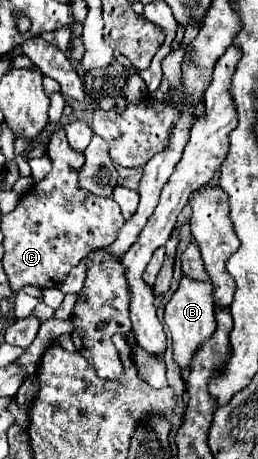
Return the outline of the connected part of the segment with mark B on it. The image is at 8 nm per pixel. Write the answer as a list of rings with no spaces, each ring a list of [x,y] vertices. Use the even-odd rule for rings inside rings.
[[[181,278],[179,288],[173,292],[171,300],[165,304],[165,324],[171,330],[173,338],[173,358],[183,374],[187,374],[191,358],[201,342],[213,336],[215,332],[215,302],[213,302],[213,286],[209,282],[197,282],[193,278]]]

